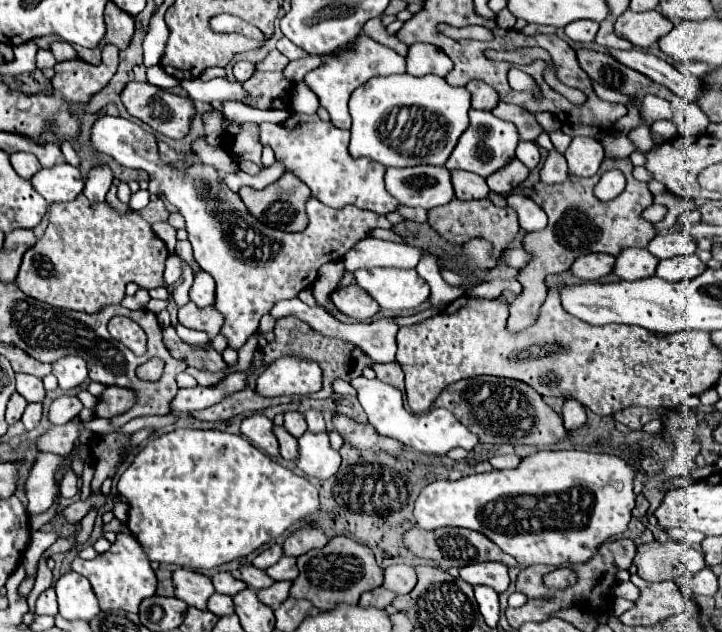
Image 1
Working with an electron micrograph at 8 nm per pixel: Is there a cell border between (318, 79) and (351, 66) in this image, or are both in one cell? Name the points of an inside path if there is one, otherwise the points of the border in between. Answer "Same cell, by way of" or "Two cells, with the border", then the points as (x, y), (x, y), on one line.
Same cell, by way of (319, 82), (340, 76)

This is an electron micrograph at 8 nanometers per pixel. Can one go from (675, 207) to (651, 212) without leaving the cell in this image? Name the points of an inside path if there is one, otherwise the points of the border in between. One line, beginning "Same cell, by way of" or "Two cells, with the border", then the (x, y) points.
Two cells, with the border (654, 204), (660, 204), (661, 206), (667, 207), (667, 214), (665, 214), (665, 219), (662, 222), (654, 223)

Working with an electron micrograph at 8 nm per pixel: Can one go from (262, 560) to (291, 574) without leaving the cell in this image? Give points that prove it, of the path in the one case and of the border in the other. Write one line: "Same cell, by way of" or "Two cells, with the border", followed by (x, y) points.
Two cells, with the border (265, 571), (267, 570), (267, 568), (273, 566), (273, 564), (276, 564), (284, 555)

